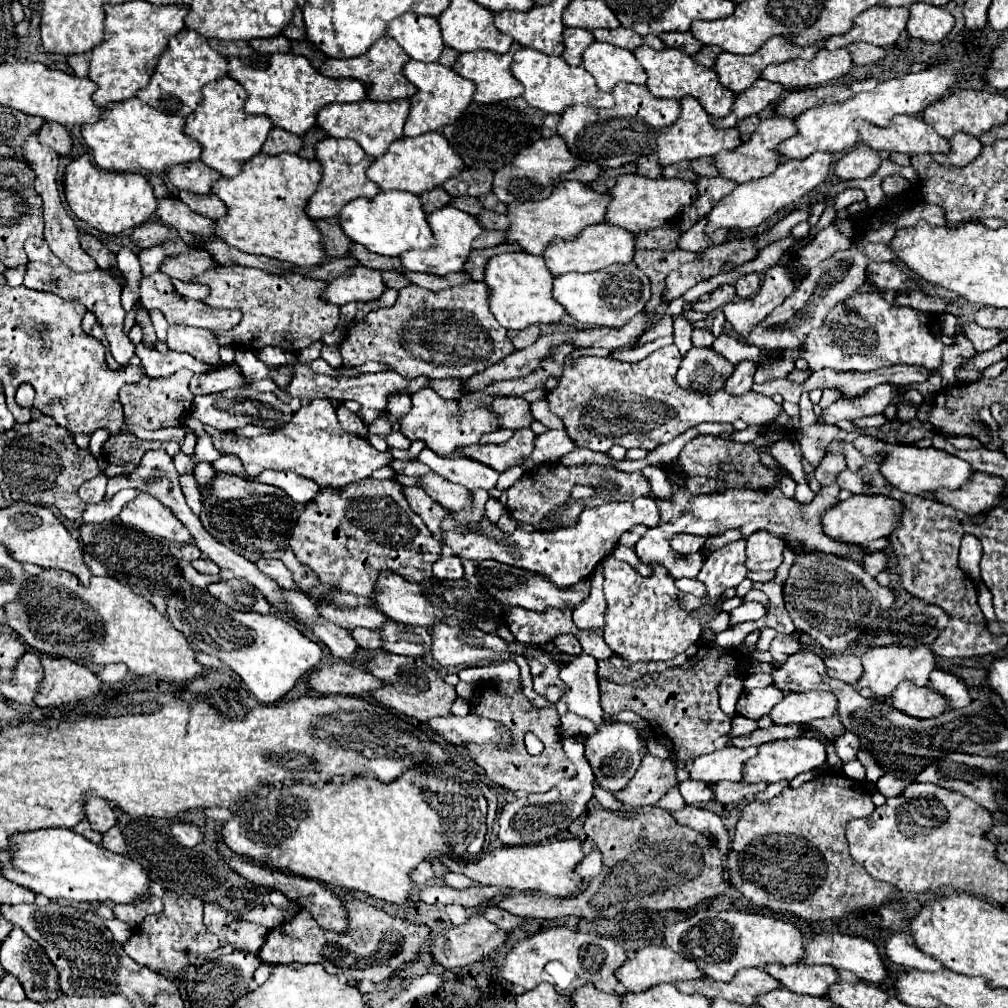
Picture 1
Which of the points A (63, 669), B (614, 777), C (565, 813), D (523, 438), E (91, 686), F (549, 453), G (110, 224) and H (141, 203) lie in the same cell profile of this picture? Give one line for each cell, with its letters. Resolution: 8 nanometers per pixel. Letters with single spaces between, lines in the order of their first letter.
A E
B
C
D
F
G H

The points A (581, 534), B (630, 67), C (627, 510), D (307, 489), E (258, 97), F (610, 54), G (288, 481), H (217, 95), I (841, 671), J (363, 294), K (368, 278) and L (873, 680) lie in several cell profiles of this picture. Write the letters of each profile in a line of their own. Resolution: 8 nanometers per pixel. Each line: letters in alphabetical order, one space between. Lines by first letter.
A C
B F
D G
E
H
I
J K
L

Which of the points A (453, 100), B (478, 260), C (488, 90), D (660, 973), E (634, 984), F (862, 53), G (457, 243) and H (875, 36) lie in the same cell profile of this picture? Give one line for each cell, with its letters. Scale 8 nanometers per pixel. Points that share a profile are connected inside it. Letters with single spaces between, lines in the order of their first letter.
A
B
C
D E
F
G
H

